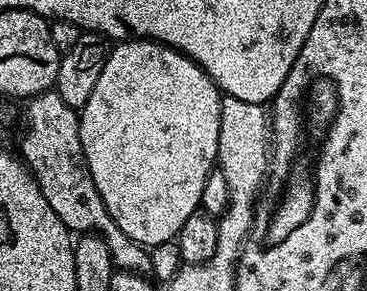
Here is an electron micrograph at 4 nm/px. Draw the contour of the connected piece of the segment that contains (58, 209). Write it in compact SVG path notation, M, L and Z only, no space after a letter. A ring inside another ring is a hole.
M57 113L55 117L59 117L59 121L63 125L67 125L67 131L71 135L73 135L73 129L75 129L75 163L47 163L45 169L39 169L41 165L37 165L37 170L32 174L39 175L37 185L43 191L43 199L47 199L47 203L51 203L51 211L55 211L55 215L59 215L61 222L74 234L102 237L111 251L111 259L118 270L126 273L140 273L142 275L152 274L153 261L149 258L150 250L144 245L135 243L135 239L128 237L115 223L115 219L111 219L111 215L103 203L103 195L99 195L99 187L95 187L95 179L91 179L91 171L87 167L87 159L85 158L83 143L81 142L81 127L73 127L73 121L77 117L71 117L69 113Z

